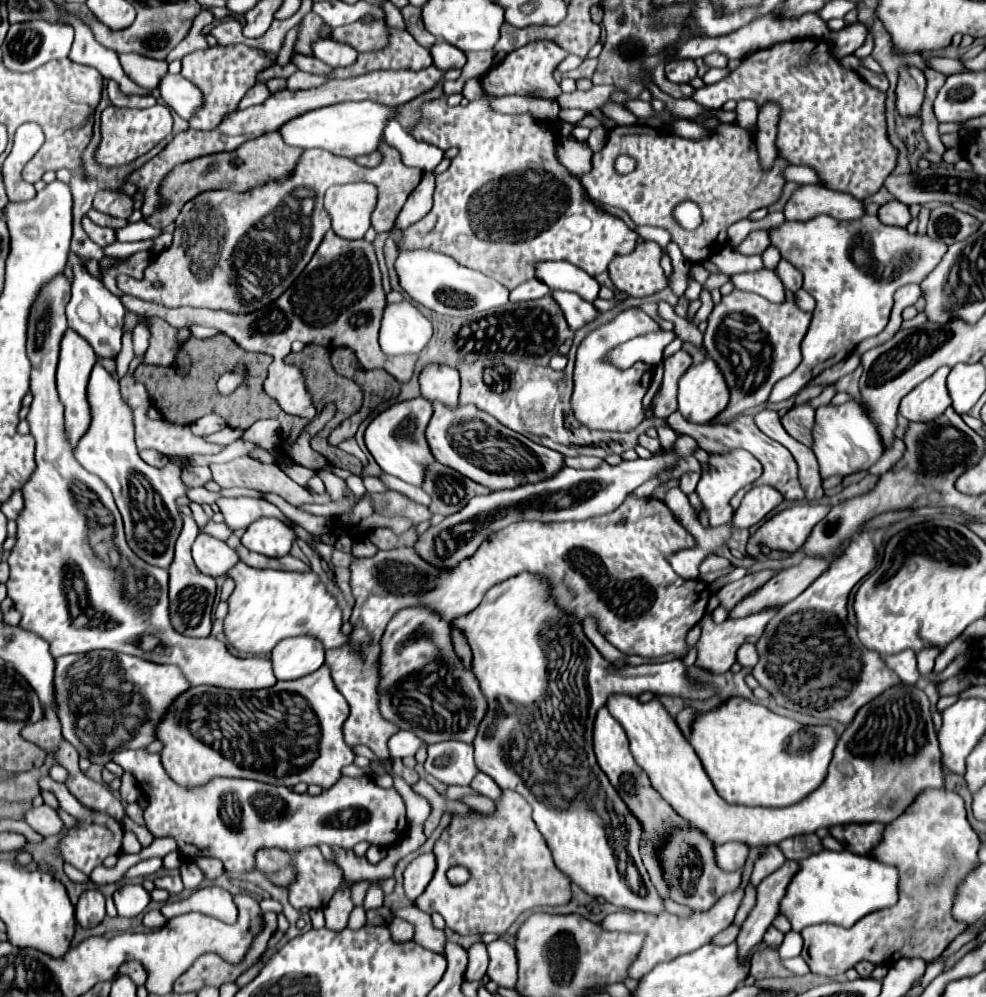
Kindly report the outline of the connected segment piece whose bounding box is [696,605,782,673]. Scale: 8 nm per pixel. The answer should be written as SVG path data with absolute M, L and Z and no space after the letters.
M768 607L768 609L762 609L758 613L752 613L748 617L742 617L742 619L726 619L724 623L716 625L712 621L710 615L706 615L702 621L700 621L700 627L702 627L702 637L698 641L698 661L696 665L700 667L706 667L714 673L724 673L730 669L730 665L736 661L736 651L740 645L744 643L754 643L762 637L766 625L770 623L770 619L780 611L782 607Z

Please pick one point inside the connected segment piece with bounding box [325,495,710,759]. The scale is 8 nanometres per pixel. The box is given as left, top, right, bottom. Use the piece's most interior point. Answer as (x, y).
(614, 567)

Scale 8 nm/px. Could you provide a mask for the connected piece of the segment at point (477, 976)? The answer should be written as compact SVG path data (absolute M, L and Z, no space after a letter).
M476 943L468 949L468 969L466 969L466 981L480 981L486 975L488 967L488 953L484 943Z

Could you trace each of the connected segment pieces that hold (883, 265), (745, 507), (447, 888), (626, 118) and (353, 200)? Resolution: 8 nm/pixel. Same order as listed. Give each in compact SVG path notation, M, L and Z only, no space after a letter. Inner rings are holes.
M866 215L858 221L834 221L832 217L816 217L814 221L810 223L806 221L802 225L798 225L798 221L796 223L786 221L780 229L770 231L770 239L772 245L776 245L780 253L784 253L784 257L792 265L796 265L796 269L804 275L804 289L816 299L816 309L814 309L810 329L802 340L804 359L790 377L784 377L782 381L778 381L778 385L774 385L768 399L772 403L794 397L800 389L806 387L810 379L814 379L828 367L844 361L860 341L878 335L890 319L896 289L908 283L922 283L926 275L938 265L938 261L942 261L944 253L948 251L944 243L936 243L928 235L910 235L906 229L888 227L880 223L878 217L872 215Z
M770 485L754 487L746 493L740 507L734 513L734 525L736 527L752 527L758 521L762 521L776 505L782 503L782 493Z
M504 791L492 817L480 813L466 819L454 817L436 841L434 857L434 877L414 905L428 915L440 913L446 927L458 935L502 935L524 911L566 905L572 899L572 879L554 865L550 849L532 821L530 805L514 791ZM452 865L468 867L472 879L458 887L450 885L446 871Z
M616 103L604 105L602 111L604 111L612 121L616 121L616 125L632 125L632 123L638 121L638 117L636 117L634 113L630 113L626 107L616 105Z
M350 183L350 185L338 185L330 187L326 191L326 211L332 219L332 229L344 239L362 239L364 233L370 227L370 213L376 205L376 189L370 183Z

